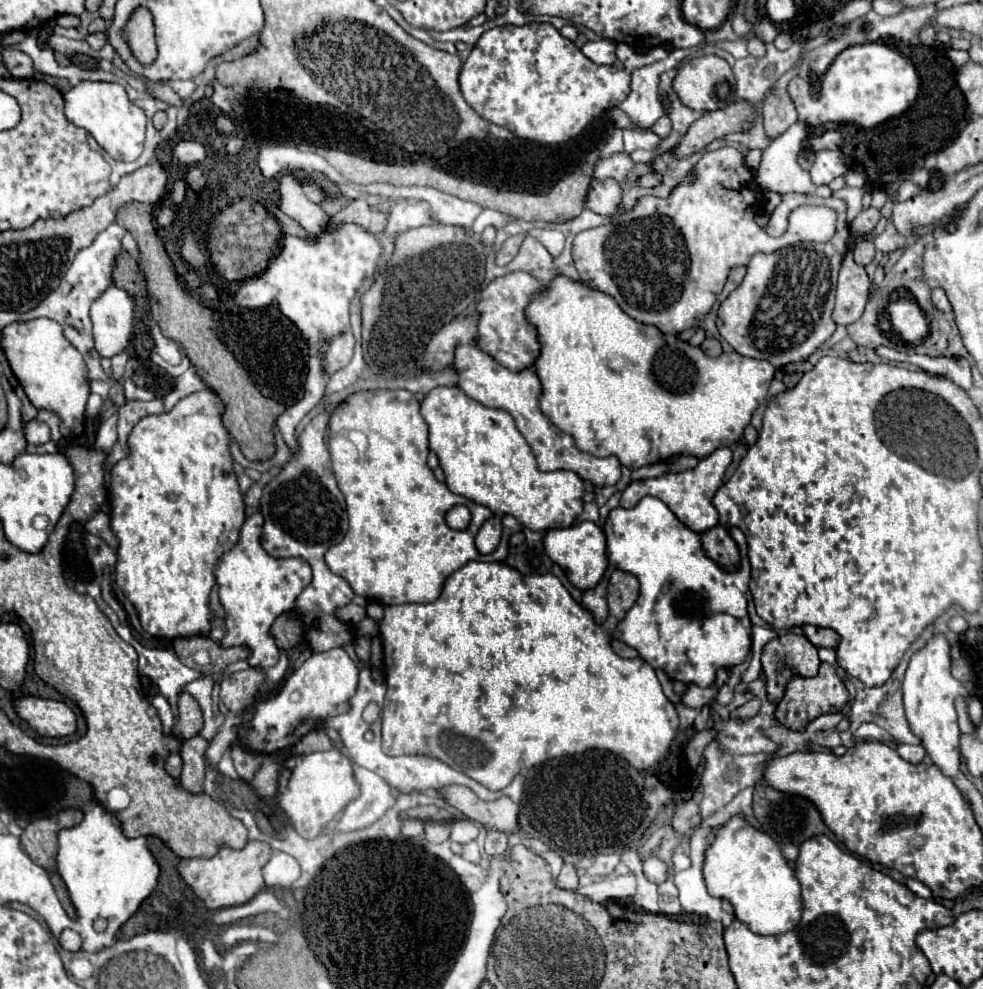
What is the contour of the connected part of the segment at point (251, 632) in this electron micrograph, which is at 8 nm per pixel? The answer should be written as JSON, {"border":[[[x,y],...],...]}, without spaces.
{"border":[[[254,513],[244,521],[238,543],[230,551],[226,551],[214,565],[214,577],[220,605],[226,611],[224,617],[226,635],[222,639],[222,645],[248,647],[250,649],[250,655],[246,659],[248,665],[268,669],[274,667],[280,659],[280,649],[270,629],[278,615],[294,609],[298,595],[312,581],[312,569],[300,557],[276,559],[268,555],[260,545],[260,527],[262,527],[260,513]]]}

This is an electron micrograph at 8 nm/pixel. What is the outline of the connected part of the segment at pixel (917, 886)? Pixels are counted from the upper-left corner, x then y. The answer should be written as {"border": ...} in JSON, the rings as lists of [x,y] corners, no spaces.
{"border":[[[906,879],[906,885],[908,885],[908,889],[910,889],[912,893],[916,893],[916,895],[920,895],[920,897],[924,897],[924,899],[932,899],[932,893],[930,893],[930,889],[928,889],[924,883],[920,883],[920,881],[916,881],[916,879]]]}

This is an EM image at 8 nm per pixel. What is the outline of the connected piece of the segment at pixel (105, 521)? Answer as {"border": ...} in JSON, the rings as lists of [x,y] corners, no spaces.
{"border":[[[98,511],[98,513],[86,523],[86,531],[90,531],[92,535],[104,539],[110,549],[118,551],[118,539],[116,539],[116,537],[112,535],[112,531],[110,531],[110,517],[108,517],[108,513]]]}

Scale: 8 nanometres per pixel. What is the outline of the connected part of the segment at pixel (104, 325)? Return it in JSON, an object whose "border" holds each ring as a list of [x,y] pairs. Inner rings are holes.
{"border":[[[108,287],[90,309],[98,357],[116,355],[128,347],[134,329],[134,303],[118,287]]]}

